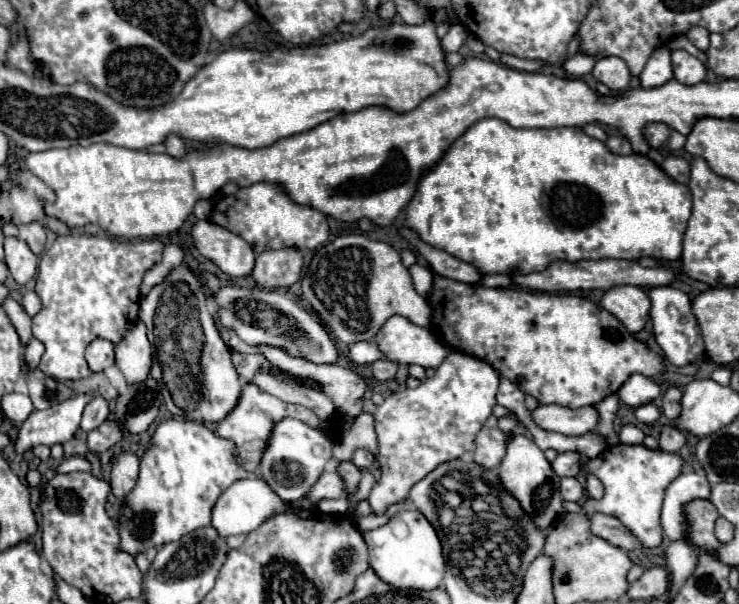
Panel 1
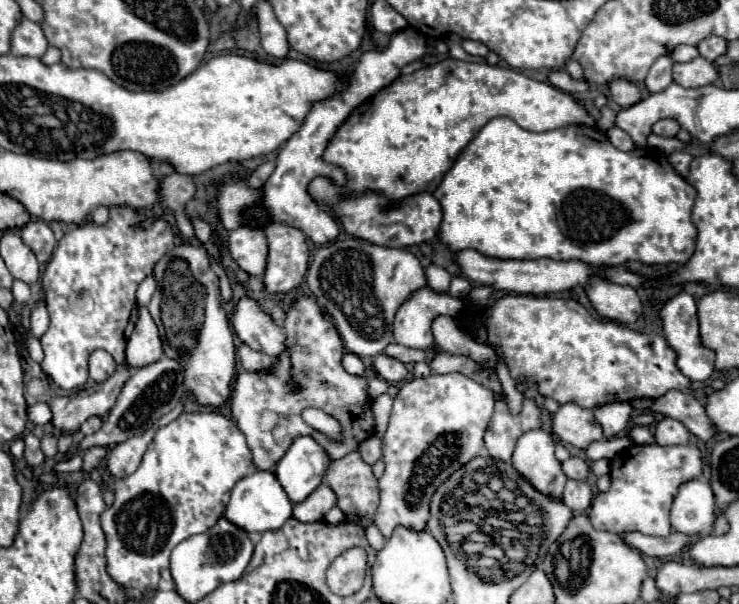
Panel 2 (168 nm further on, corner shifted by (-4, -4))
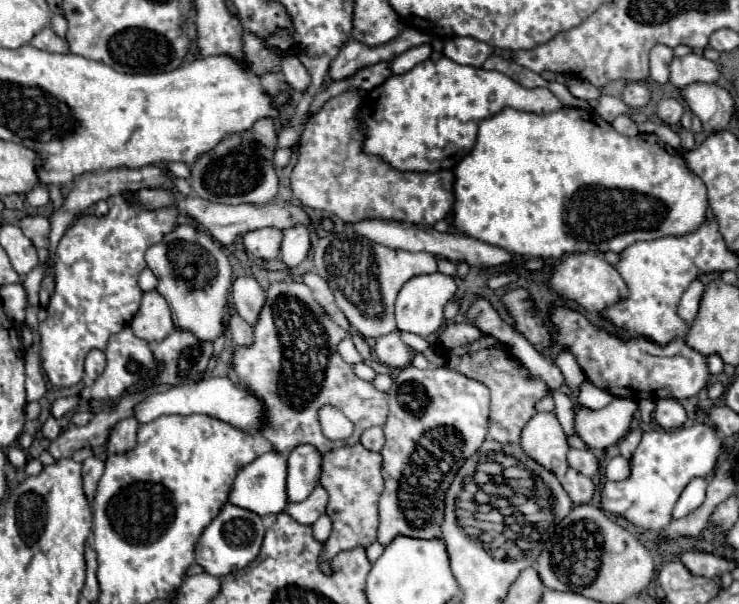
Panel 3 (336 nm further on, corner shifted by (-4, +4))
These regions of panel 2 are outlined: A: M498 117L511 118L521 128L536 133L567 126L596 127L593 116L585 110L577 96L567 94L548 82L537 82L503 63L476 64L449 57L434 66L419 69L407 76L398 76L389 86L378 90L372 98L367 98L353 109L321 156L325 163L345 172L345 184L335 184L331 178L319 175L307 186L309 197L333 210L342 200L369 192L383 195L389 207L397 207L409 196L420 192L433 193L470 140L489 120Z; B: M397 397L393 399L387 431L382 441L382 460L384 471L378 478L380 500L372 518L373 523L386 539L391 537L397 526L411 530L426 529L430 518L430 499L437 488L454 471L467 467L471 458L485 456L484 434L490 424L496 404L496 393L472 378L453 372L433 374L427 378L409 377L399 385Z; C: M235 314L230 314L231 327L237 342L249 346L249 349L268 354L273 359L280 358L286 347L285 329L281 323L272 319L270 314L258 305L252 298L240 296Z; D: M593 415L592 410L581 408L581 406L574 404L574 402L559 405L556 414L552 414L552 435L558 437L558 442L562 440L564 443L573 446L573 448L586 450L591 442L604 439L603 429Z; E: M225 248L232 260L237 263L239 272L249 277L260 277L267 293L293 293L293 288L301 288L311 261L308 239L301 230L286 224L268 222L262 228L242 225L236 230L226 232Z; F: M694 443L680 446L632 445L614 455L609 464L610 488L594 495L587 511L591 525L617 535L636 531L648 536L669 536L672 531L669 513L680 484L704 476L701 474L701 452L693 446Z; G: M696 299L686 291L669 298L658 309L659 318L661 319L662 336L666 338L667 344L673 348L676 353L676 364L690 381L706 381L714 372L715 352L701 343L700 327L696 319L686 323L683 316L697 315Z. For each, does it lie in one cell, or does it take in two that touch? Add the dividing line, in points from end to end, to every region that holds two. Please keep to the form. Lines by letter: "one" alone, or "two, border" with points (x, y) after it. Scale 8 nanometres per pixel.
A: one
B: one
C: one
D: one
E: two, border (262, 228), (267, 243), (267, 254), (261, 277)
F: one
G: one

